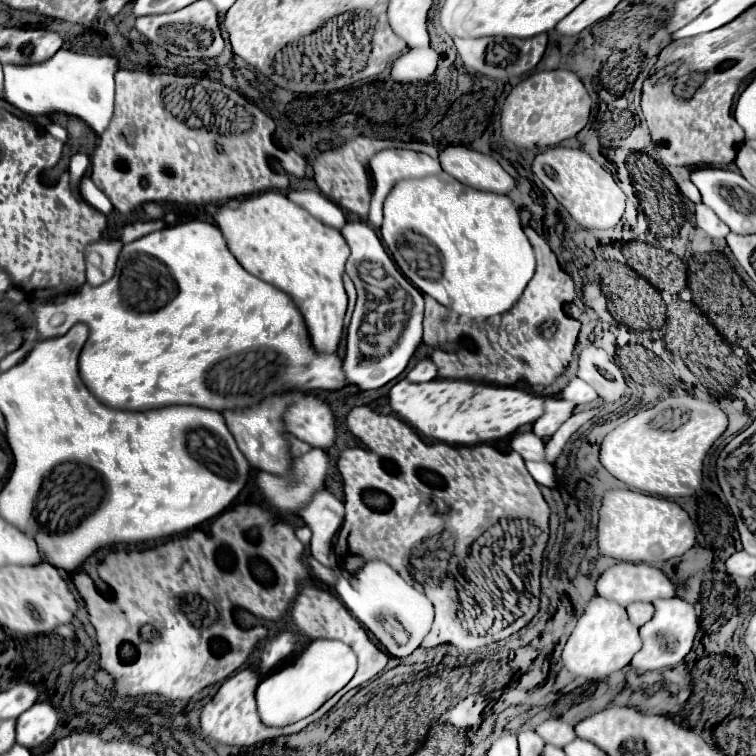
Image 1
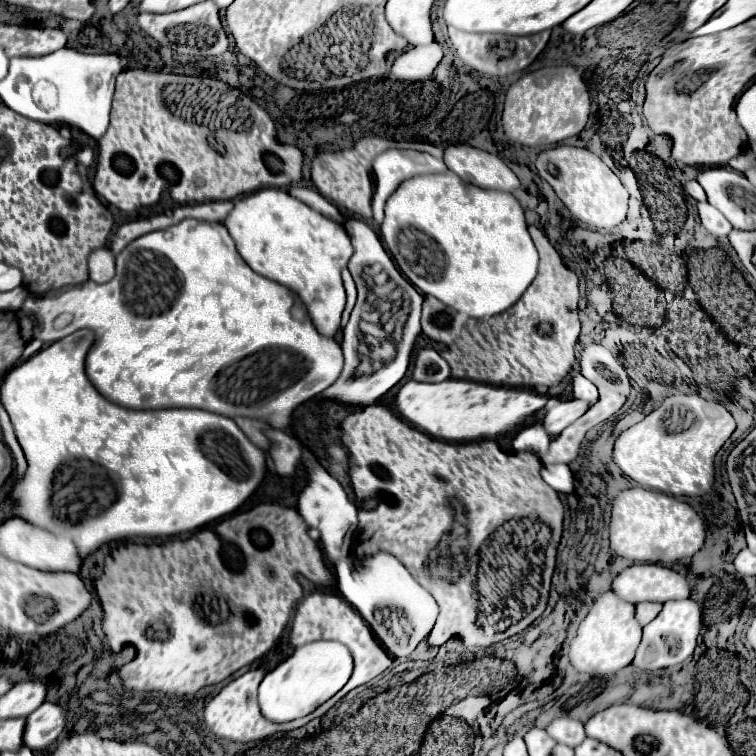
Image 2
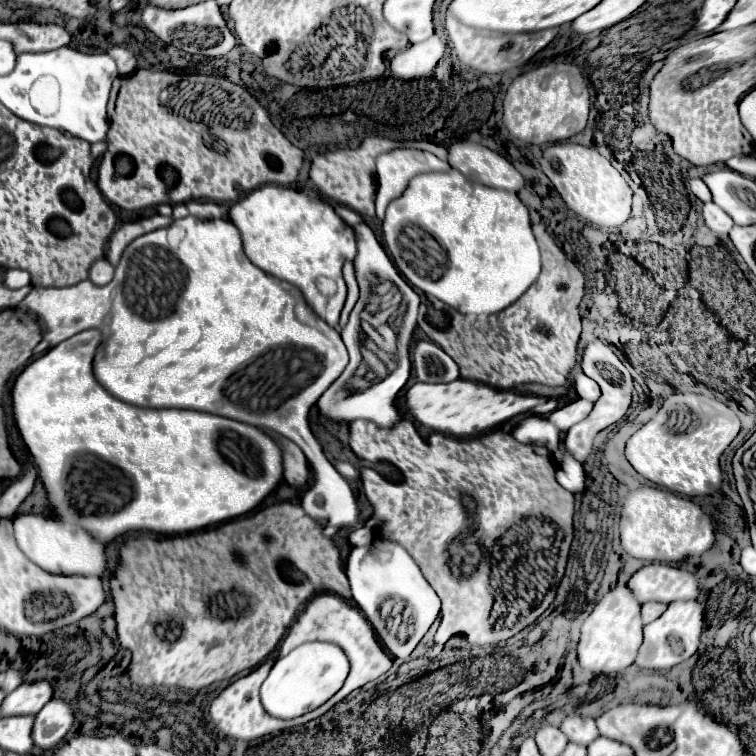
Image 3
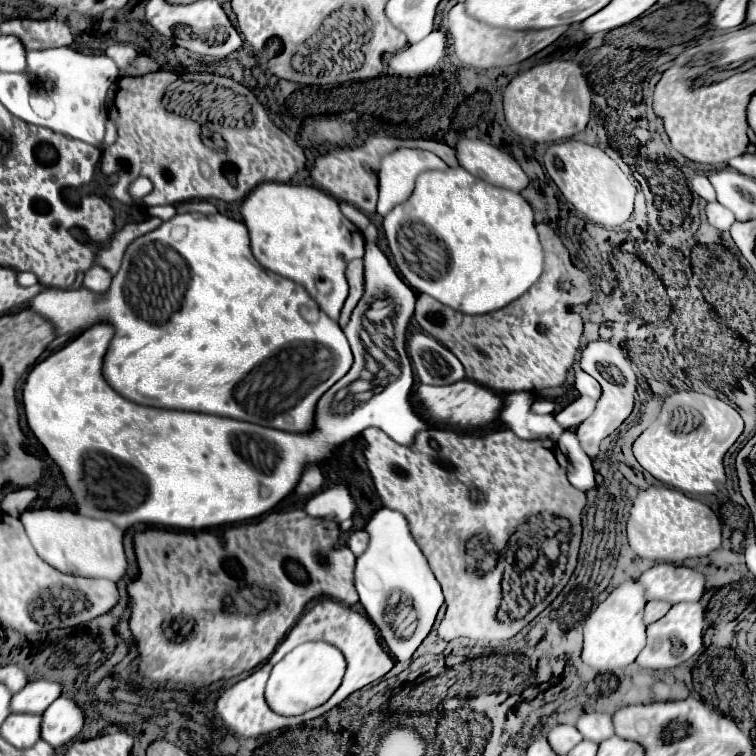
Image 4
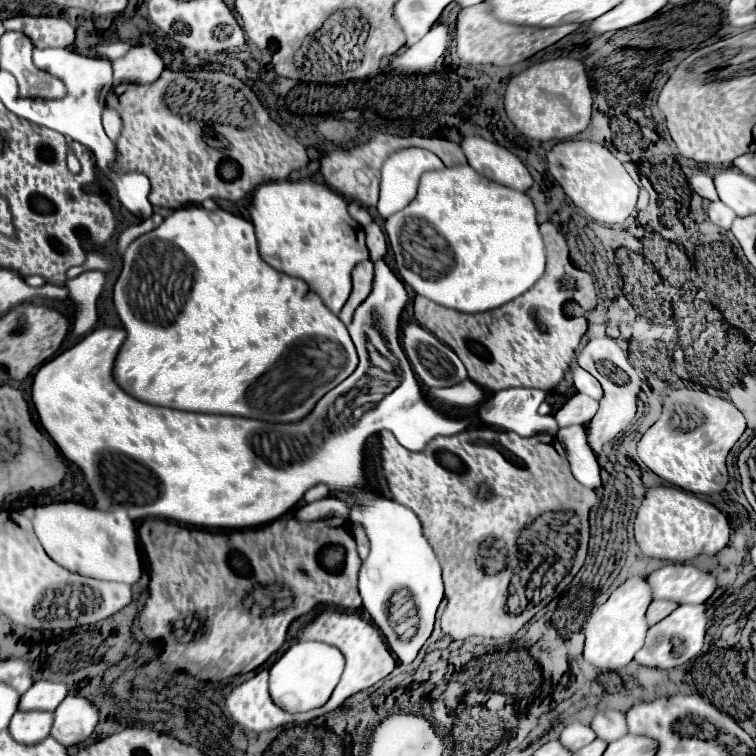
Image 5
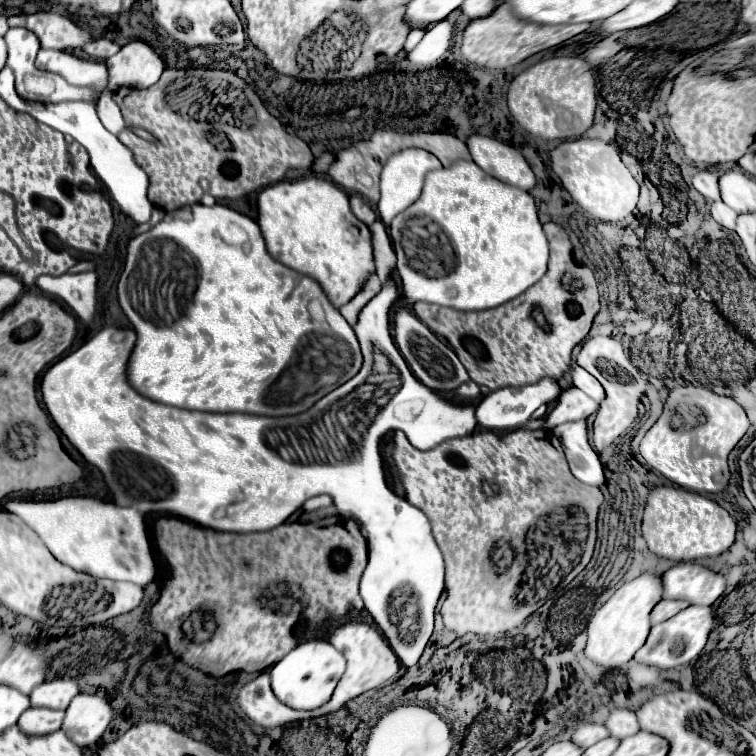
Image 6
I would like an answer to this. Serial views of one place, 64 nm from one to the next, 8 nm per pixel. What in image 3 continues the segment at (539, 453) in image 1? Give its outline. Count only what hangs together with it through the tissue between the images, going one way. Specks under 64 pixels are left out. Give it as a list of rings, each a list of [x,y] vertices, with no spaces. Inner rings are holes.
[[[524,416],[514,424],[512,430],[514,438],[524,444],[544,444],[550,450],[556,450],[560,432],[556,432],[556,426],[544,418],[544,416]]]

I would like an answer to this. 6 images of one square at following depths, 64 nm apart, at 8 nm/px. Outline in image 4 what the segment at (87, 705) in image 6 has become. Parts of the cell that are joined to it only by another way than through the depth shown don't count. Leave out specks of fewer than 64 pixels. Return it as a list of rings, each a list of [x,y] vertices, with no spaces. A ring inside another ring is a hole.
[[[60,696],[44,714],[42,714],[42,740],[52,746],[64,746],[76,740],[84,728],[86,714],[84,710],[66,696]]]

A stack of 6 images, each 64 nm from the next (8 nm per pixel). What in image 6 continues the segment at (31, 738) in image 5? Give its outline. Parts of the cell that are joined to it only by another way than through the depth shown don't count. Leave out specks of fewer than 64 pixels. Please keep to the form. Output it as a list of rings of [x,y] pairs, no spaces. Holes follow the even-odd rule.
[[[30,708],[26,710],[20,720],[18,726],[22,732],[26,734],[50,734],[60,730],[64,720],[64,710],[50,710],[50,708]]]

